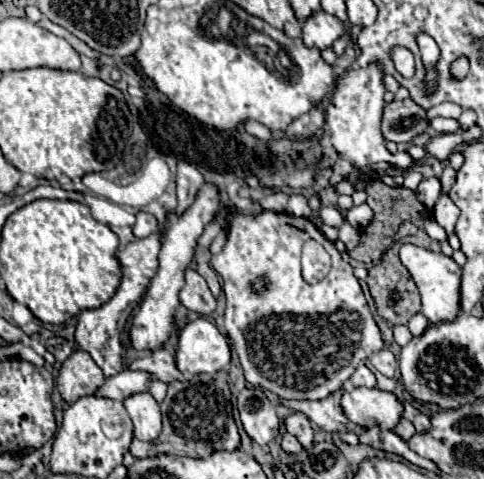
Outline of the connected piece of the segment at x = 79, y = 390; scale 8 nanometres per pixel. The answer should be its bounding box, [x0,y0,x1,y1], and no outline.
[57,348,105,402]

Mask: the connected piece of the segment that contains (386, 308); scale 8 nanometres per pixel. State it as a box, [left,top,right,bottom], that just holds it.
[367,244,421,324]

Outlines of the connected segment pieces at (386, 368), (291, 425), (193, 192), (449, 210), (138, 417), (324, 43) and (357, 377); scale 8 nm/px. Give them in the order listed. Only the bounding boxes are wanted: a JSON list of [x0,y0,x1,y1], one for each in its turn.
[[369,348,397,378],[283,412,313,448],[175,162,205,216],[433,196,459,234],[123,392,161,440],[301,10,343,50],[351,364,377,388]]

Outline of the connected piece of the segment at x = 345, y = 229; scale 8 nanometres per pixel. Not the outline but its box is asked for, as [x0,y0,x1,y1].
[339,224,359,250]

